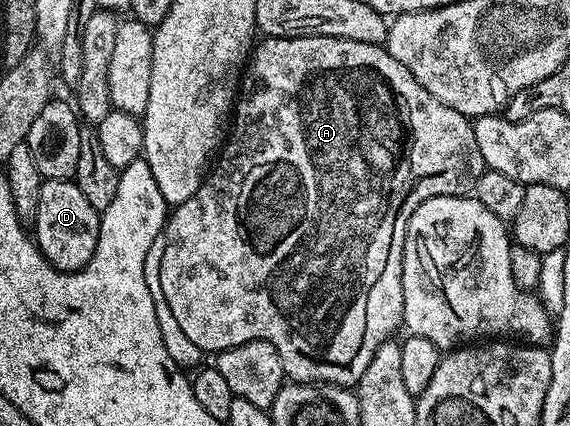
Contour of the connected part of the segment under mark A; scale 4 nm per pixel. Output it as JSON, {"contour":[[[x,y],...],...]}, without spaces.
{"contour":[[[320,35],[304,36],[303,38],[263,37],[255,45],[240,79],[240,93],[237,95],[236,105],[232,111],[232,125],[229,127],[228,137],[225,139],[216,161],[213,163],[212,169],[203,178],[202,187],[199,188],[198,192],[192,195],[184,204],[173,207],[172,213],[167,217],[164,237],[161,239],[164,244],[164,252],[157,255],[156,258],[160,268],[160,276],[158,277],[160,292],[164,292],[164,300],[168,300],[168,308],[172,308],[172,316],[176,316],[176,324],[180,324],[184,336],[188,336],[188,340],[192,340],[192,344],[196,344],[196,348],[200,348],[204,352],[227,350],[249,342],[267,342],[272,344],[272,348],[276,348],[276,352],[280,356],[280,364],[290,382],[312,382],[327,386],[345,386],[347,388],[357,387],[360,376],[364,376],[364,371],[368,368],[372,356],[376,356],[376,348],[380,348],[380,344],[391,341],[397,335],[394,333],[397,332],[398,326],[400,330],[403,325],[403,242],[406,235],[406,225],[412,216],[412,212],[416,212],[416,208],[420,208],[420,204],[424,204],[424,200],[429,198],[452,196],[453,194],[459,196],[469,195],[478,183],[478,177],[482,175],[483,169],[484,163],[480,156],[480,147],[476,145],[476,136],[474,135],[471,119],[466,118],[460,112],[456,112],[456,108],[448,108],[440,100],[436,100],[436,96],[432,96],[432,92],[428,92],[428,88],[424,88],[424,84],[420,84],[420,80],[416,80],[416,76],[412,76],[412,72],[408,72],[408,68],[404,68],[404,64],[400,64],[400,60],[396,60],[396,56],[392,56],[387,52],[385,45],[360,43],[359,40],[336,39],[332,36]]]}

